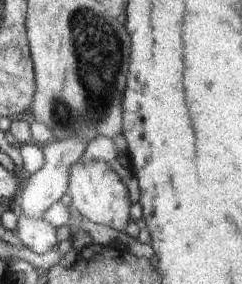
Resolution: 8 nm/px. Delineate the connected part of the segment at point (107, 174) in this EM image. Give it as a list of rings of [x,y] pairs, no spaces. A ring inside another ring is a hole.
[[[83,160],[70,165],[68,171],[68,194],[72,197],[72,204],[82,217],[113,227],[117,231],[125,232],[129,220],[129,192],[127,186],[121,182],[109,163],[101,160]]]

